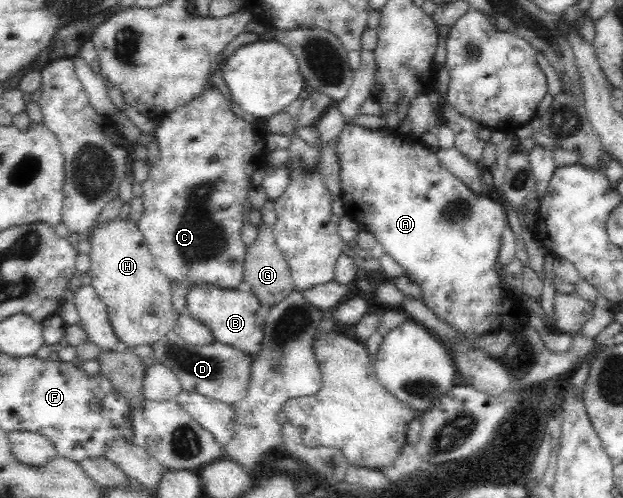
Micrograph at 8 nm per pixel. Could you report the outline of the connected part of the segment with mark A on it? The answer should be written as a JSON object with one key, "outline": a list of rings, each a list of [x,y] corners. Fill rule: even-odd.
{"outline":[[[346,123],[336,142],[340,163],[340,196],[344,214],[359,221],[382,244],[384,251],[405,270],[405,275],[421,288],[422,299],[437,315],[466,340],[477,340],[499,330],[524,330],[528,311],[521,298],[505,290],[498,268],[499,248],[508,224],[505,207],[489,196],[474,194],[438,160],[422,142],[394,130],[367,129]]]}

